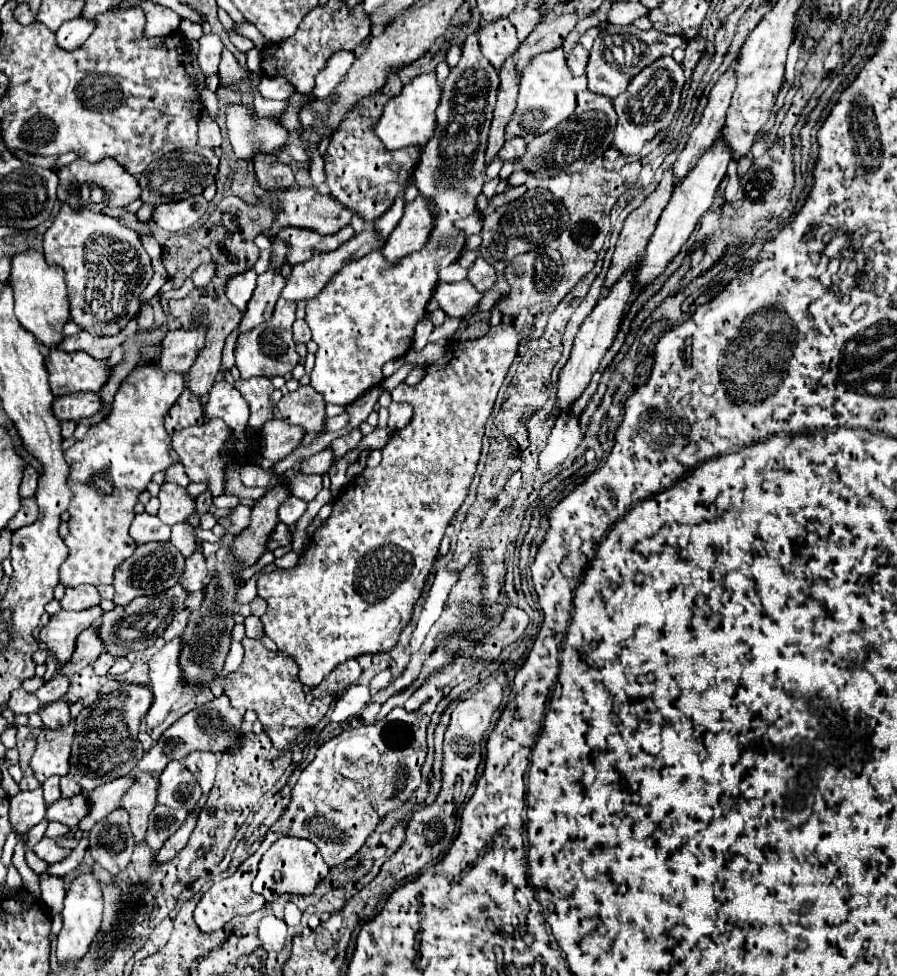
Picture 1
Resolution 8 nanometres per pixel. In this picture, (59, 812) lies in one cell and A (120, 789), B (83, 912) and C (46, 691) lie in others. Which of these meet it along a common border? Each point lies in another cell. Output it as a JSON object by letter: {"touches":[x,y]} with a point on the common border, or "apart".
{"A":{"touches":[90,809]},"B":"apart","C":"apart"}

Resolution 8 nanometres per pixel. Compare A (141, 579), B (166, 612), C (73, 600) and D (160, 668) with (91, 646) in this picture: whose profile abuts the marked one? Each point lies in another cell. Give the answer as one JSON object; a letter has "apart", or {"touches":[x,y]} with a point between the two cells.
{"A":"apart","B":{"touches":[101,636]},"C":"apart","D":"apart"}

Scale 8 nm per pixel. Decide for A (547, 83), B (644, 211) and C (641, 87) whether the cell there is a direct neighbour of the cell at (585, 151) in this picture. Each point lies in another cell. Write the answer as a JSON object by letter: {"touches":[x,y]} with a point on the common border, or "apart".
{"A":{"touches":[558,125]},"B":"apart","C":{"touches":[613,107]}}

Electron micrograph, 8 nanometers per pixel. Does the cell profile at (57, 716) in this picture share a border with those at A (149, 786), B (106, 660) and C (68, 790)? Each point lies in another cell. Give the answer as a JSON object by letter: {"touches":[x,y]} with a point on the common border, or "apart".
{"A":"apart","B":"apart","C":"apart"}

